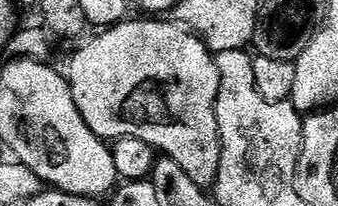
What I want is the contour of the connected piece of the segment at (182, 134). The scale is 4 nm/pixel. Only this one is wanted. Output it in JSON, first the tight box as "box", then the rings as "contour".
{"box":[67,17,221,188],"contour":[[[161,17],[133,18],[126,18],[114,27],[104,28],[94,39],[86,38],[86,43],[74,53],[73,60],[69,63],[69,71],[67,70],[67,78],[75,105],[92,131],[117,131],[113,133],[118,136],[136,135],[139,128],[125,120],[125,107],[136,105],[137,99],[133,94],[137,90],[145,91],[146,99],[141,111],[149,115],[149,142],[157,149],[185,147],[183,162],[187,173],[201,187],[212,188],[221,156],[221,138],[217,128],[217,94],[221,78],[214,52],[205,46],[205,40],[197,32],[176,21],[164,23],[159,19]]]}

